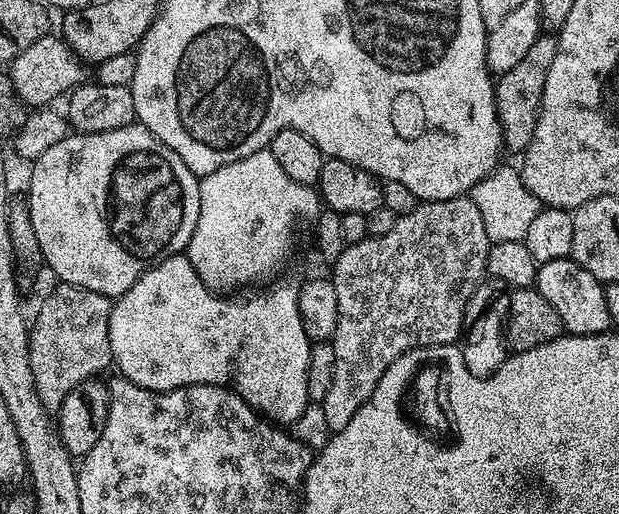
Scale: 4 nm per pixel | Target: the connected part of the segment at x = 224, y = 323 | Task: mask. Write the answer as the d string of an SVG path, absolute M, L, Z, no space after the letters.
M187 254L172 255L161 263L155 263L146 273L142 273L142 277L138 277L138 281L134 281L134 285L130 285L130 289L126 289L126 293L119 295L113 302L110 313L110 349L115 370L120 370L117 372L134 385L145 387L151 391L173 391L179 387L189 387L190 385L226 387L244 398L253 411L273 424L293 425L302 416L310 402L308 398L308 366L310 365L310 349L313 345L312 340L306 337L306 329L302 329L302 317L298 313L299 292L300 288L295 282L293 284L276 283L273 287L258 292L257 295L246 296L244 300L236 299L240 297L225 297L223 294L210 290L204 284L202 277L198 277L194 265L188 260Z

